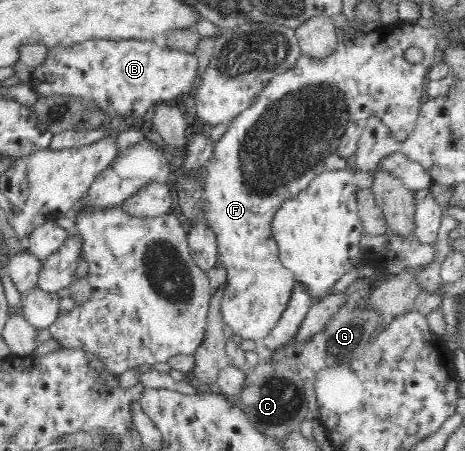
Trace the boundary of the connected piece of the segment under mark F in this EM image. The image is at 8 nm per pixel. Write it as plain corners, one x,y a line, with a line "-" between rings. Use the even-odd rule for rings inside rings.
408,23
380,25
375,31
357,33
354,41
349,41
345,33
339,31
338,39
338,49
329,57
309,59
301,55
293,69
267,83
254,105
226,125
224,133
216,140
213,161
205,167
199,180
187,180
181,175
177,176
179,179
174,175
169,179
181,213
190,220
195,216
205,216
209,228
215,232
218,261
227,271
220,303
222,318
233,333
243,339
259,341
267,337
295,289
295,276
283,267
276,239
271,233
275,213
284,202
295,199
301,191
315,184
321,173
346,169
346,160
355,155
367,119
378,117
395,141
407,139
415,129
422,107
425,75
433,60
440,56
436,50
439,42
437,32
-
411,45
423,51
423,59
419,63
411,63
405,57

